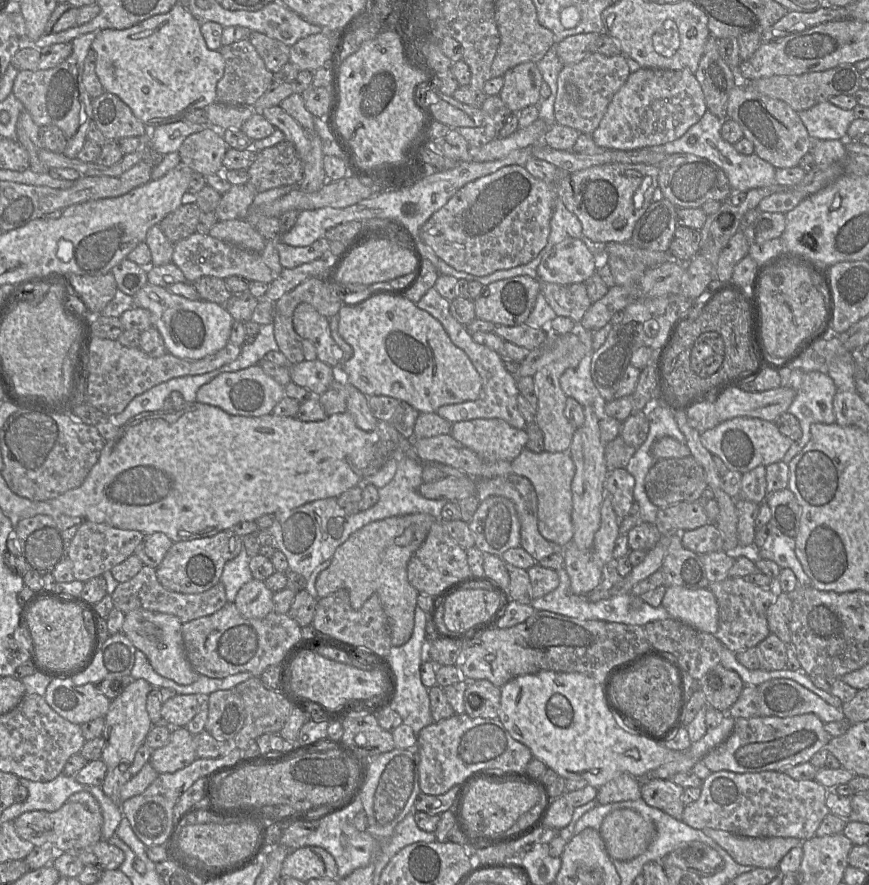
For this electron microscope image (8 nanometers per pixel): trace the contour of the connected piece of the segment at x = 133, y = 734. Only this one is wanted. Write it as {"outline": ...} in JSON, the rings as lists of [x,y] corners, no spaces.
{"outline":[[[144,679],[133,680],[124,691],[111,700],[108,712],[104,716],[104,729],[102,736],[106,740],[101,760],[108,769],[115,769],[119,765],[130,765],[137,750],[144,744],[146,736],[152,727],[146,709],[147,695],[151,684]]]}

